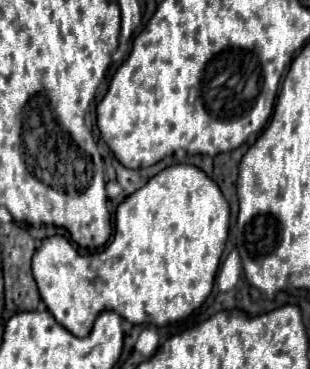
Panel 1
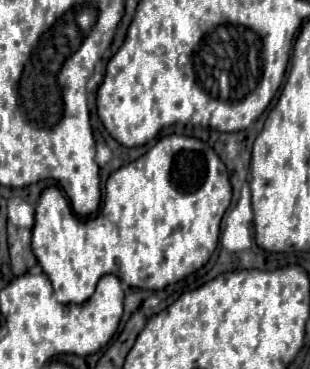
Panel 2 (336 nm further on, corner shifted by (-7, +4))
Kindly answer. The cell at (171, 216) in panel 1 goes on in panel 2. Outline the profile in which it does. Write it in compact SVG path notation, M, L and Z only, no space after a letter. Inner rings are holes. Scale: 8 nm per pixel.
M170 134L160 138L138 160L108 176L104 206L92 218L76 216L70 204L66 204L66 196L56 186L44 188L34 214L36 222L32 228L32 250L54 286L56 300L62 304L86 302L104 274L114 274L134 288L160 290L180 278L186 278L208 262L218 246L220 220L230 206L230 198L232 186L228 170L218 154L198 138Z

